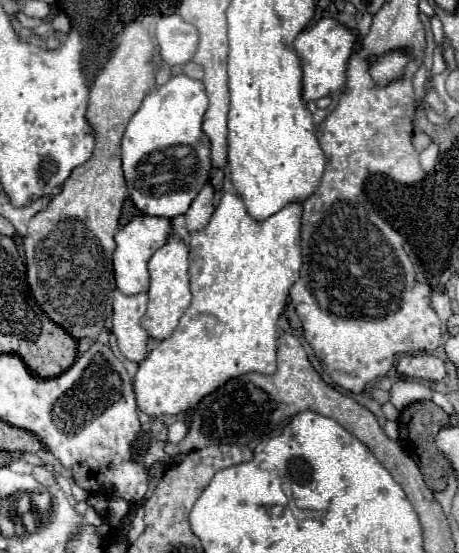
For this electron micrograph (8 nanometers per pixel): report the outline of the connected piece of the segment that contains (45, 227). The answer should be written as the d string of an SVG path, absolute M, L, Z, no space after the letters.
M138 22L132 26L126 26L112 58L106 62L106 66L96 76L90 88L86 118L96 138L94 152L90 160L86 160L82 166L76 166L72 170L72 174L62 184L60 192L54 194L48 200L48 206L30 220L28 234L24 238L30 290L34 298L38 300L38 304L42 306L42 310L48 314L48 318L60 328L64 328L74 340L82 340L82 338L96 340L98 334L104 330L106 316L112 312L112 294L116 290L114 270L112 270L112 252L116 248L114 234L118 232L118 218L122 212L122 204L128 196L126 180L122 174L120 140L126 130L126 124L130 122L134 112L140 108L146 92L154 88L154 70L158 66L150 64L150 52L154 52L154 40L150 32L142 28Z

